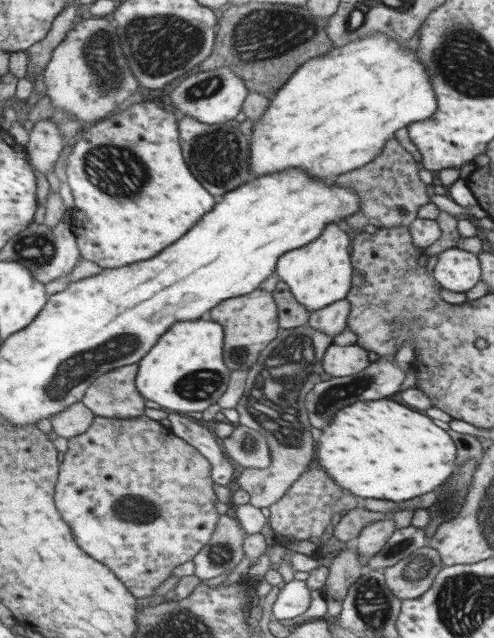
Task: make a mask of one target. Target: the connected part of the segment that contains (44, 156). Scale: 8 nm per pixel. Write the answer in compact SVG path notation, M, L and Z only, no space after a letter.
M51 118L36 122L29 132L30 140L26 145L30 163L42 173L53 171L55 162L61 156L61 150L67 138L63 137L57 123Z

